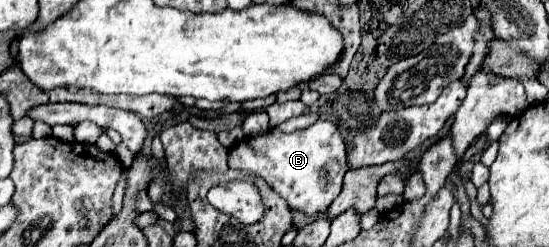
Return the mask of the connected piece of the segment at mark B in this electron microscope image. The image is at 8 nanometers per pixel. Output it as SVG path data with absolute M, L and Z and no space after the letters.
M317 120L309 128L295 130L291 134L273 128L263 136L245 138L229 150L229 168L259 174L277 194L281 194L289 208L301 210L307 216L329 208L329 204L341 192L343 176L349 170L343 138L337 126L325 120Z

